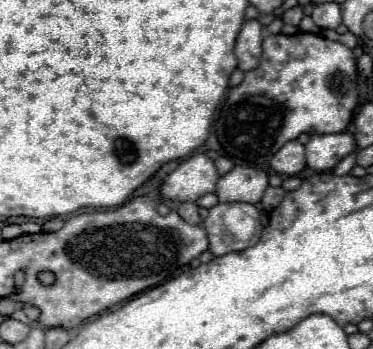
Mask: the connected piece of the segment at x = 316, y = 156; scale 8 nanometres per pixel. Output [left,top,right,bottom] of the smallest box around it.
[305,133,355,171]

